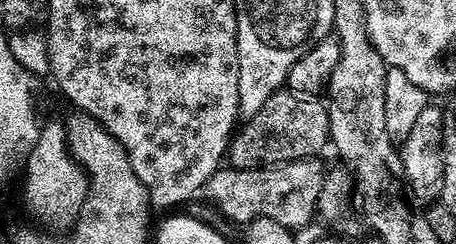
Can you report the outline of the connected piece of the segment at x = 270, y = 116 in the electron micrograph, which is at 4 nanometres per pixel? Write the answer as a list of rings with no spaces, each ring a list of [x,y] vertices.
[[[288,89],[276,91],[267,105],[243,126],[241,132],[238,130],[232,136],[227,151],[228,166],[238,169],[276,167],[279,163],[313,159],[330,142],[328,106],[318,96],[300,95]]]

